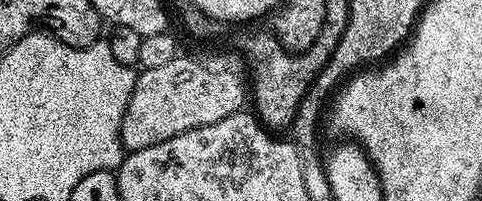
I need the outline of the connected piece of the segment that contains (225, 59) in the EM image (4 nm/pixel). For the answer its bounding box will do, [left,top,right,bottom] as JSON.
[122,54,248,153]

